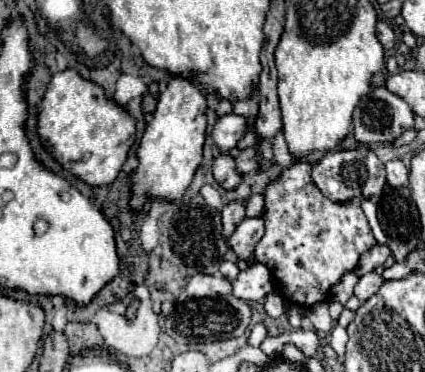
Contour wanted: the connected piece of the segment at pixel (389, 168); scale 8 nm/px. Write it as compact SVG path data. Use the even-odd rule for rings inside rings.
M392 160L386 162L386 172L388 172L388 184L398 188L398 186L408 186L408 168L404 166L402 160Z

